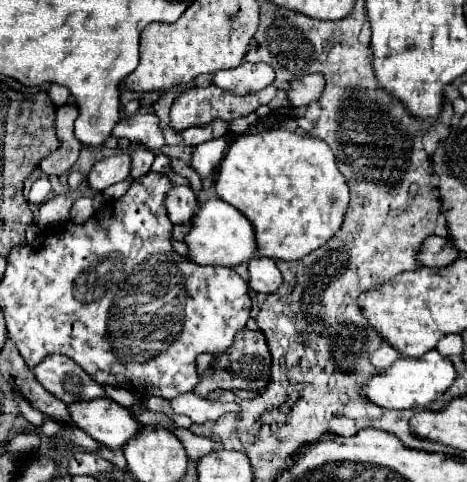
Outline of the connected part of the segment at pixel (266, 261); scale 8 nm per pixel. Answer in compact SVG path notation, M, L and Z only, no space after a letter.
M254 257L248 263L248 271L250 271L250 287L256 293L274 293L280 285L282 285L282 273L276 267L276 261L272 261L270 257Z

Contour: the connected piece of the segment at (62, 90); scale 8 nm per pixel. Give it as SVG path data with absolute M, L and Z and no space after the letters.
M52 83L50 85L50 97L52 97L52 101L56 101L56 105L64 105L66 101L68 101L68 89L66 87L62 87L62 85L56 85L56 83Z

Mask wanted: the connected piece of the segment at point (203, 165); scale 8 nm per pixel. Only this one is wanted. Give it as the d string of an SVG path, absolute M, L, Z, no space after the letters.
M228 135L204 141L202 145L196 145L192 151L190 167L204 179L212 177L214 171L220 165L220 159L224 159L224 153L228 151Z

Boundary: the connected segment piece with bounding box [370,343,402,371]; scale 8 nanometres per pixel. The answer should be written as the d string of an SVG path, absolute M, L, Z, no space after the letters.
M382 343L382 347L376 349L376 351L370 355L370 361L372 361L372 365L376 367L376 371L384 371L384 369L388 369L388 365L392 365L394 361L398 361L400 355L402 355L402 353L400 353L398 349L392 349L392 345Z

